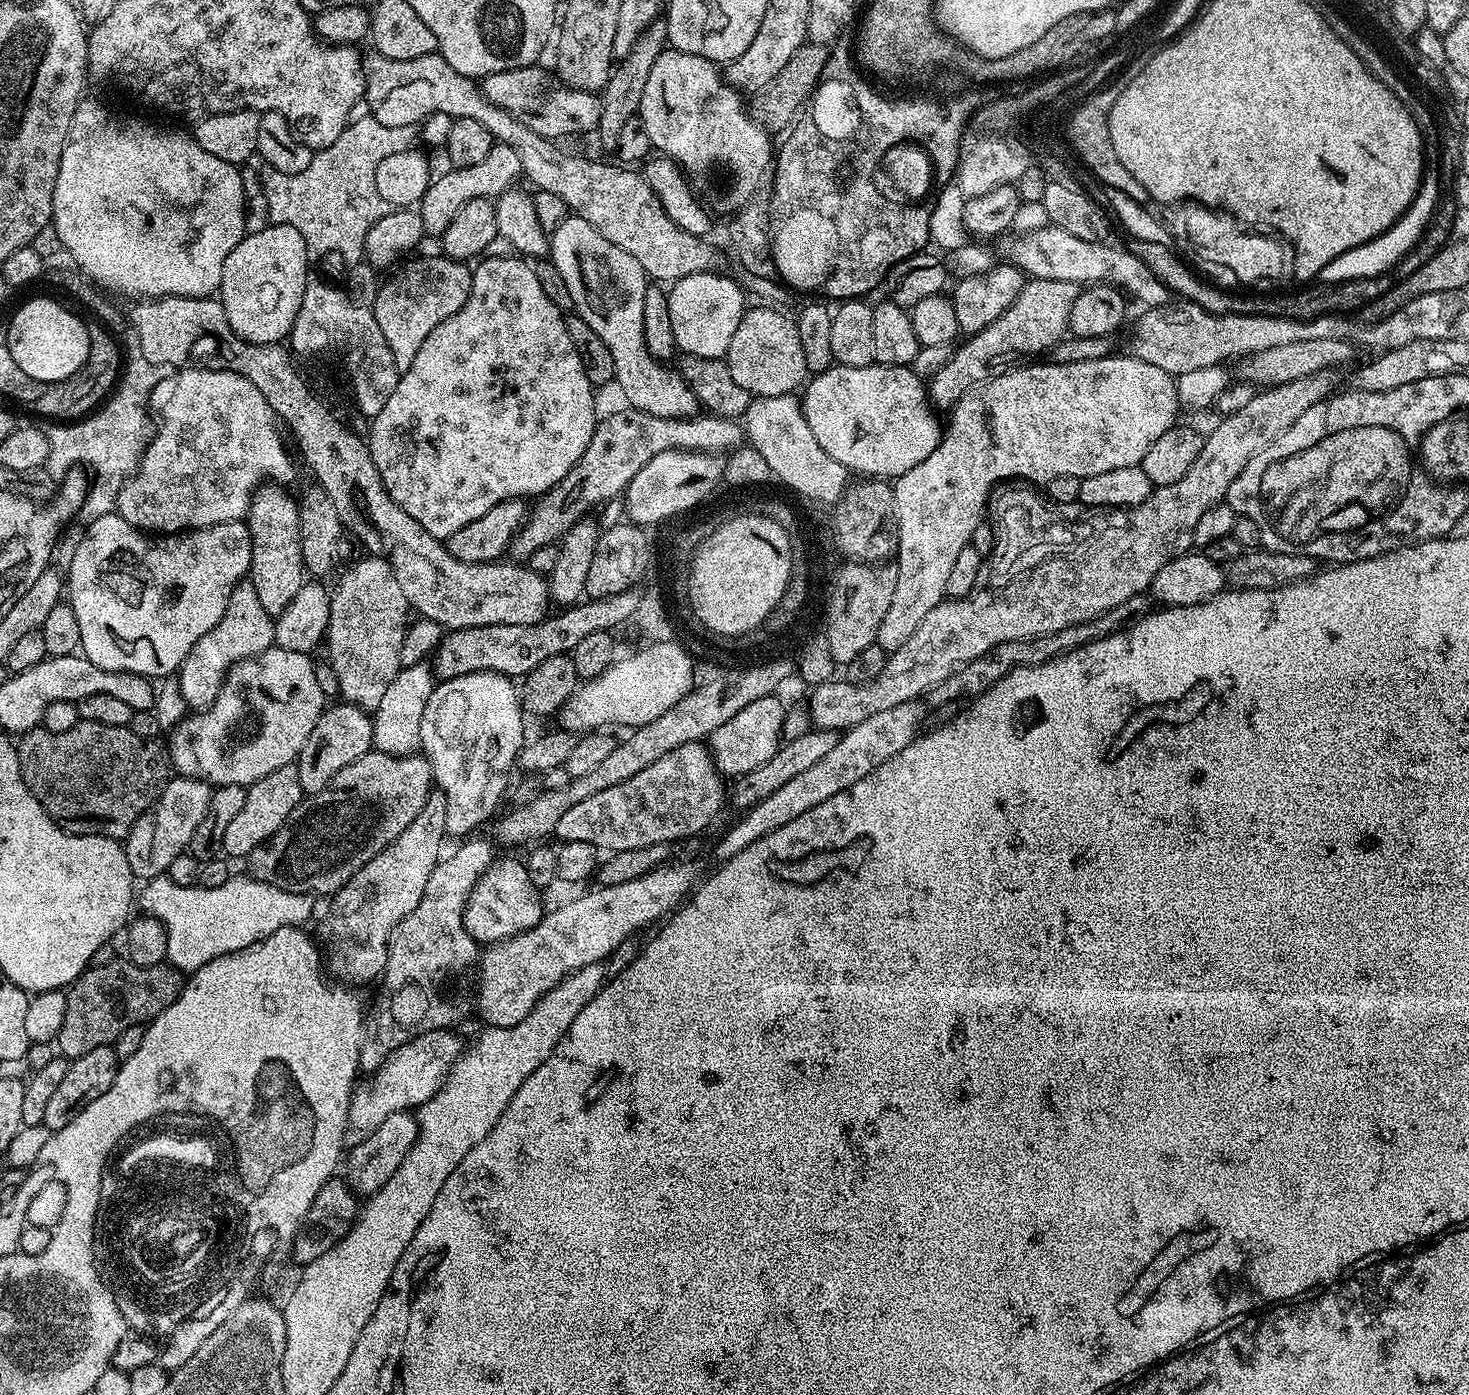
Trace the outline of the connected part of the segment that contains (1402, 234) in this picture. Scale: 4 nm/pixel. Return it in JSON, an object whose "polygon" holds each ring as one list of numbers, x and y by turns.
{"polygon":[[1441,183,1428,184,1428,188,1420,188,1412,200,1412,205,1400,215,1400,218,1394,222,1394,226,1390,226,1383,234,1375,236,1362,246,1354,246,1346,250,1346,254,1338,254,1334,262,1330,262,1323,268,1319,279,1325,284,1341,284,1344,280,1365,280,1371,276,1380,276,1383,272,1392,272,1401,258,1415,248,1420,235,1431,224,1441,192]]}

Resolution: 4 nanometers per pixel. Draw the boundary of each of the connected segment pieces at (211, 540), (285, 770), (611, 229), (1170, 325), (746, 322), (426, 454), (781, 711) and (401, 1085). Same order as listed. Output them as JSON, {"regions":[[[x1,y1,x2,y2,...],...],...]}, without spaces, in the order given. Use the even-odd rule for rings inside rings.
{"regions":[[[109,514,91,521,85,528,88,529,85,530,84,537,77,542,76,549,72,552,72,561,69,562,68,568,66,567,66,600,72,606,75,617,78,618,82,655,90,662,94,662,94,666,107,672,135,672,137,676,149,678,171,677,188,657,190,650,194,650,198,638,214,630,218,618,222,618,226,610,226,602,230,594,236,585,249,575,252,566,252,547,247,523,244,520,231,520,205,528,194,528,187,532,149,534,134,527,130,522,126,522,119,514]],[[295,763,278,766,274,774,266,774,266,778,258,778,247,785,246,802,242,802,242,810,226,825,226,834,222,834,220,843,223,855,247,858,259,844,264,844,290,818,290,814,299,808,306,793,302,790,302,782,298,782,298,770]],[[379,54,369,55,366,60,366,99,371,115,384,126,411,128,433,112,482,122,482,126,490,130,493,141,515,150,525,179,528,178,535,189,558,194,558,198,562,198,575,215,590,222,602,238,626,250,626,254,634,254,653,281,675,282,713,267,709,241,678,227,639,171,615,163,583,160,555,148,542,133,535,132,528,125,531,123,484,97,481,85,473,77,458,74,458,70,439,54,409,60,387,60]],[[1169,302,1162,305,1160,308,1148,308,1144,310,1144,313,1140,316,1140,321,1136,324,1136,329,1132,332,1132,348,1130,348,1131,355,1138,357,1142,362,1150,362,1150,366,1158,366,1158,370,1166,370,1166,374,1178,377,1182,374,1190,374,1190,370,1202,370,1203,368,1214,368,1223,365,1223,360,1230,360,1233,358,1239,358,1242,356,1249,356,1254,354,1258,350,1270,350,1270,346,1287,346,1289,342,1306,342,1310,338,1326,338,1333,335,1334,328,1332,328,1332,322,1334,322,1332,316,1319,316,1317,320,1289,320,1286,316,1269,316,1267,314,1263,316,1233,316,1231,314,1221,314,1219,312,1208,312,1202,306,1191,302]],[[776,306,749,307,744,313,734,338,730,340,726,363,734,382,752,397,791,396,805,387,810,373,806,366,806,353,802,351,802,338,793,317,783,316]],[[515,255,491,256,484,258,489,260,481,259,481,264,472,268,470,294,462,310,430,330,430,338,422,342,414,362,410,362,410,370,399,373,394,394,386,398,386,406,382,406,382,411,371,417,372,429,366,432,366,443,374,458,374,466,378,466,378,474,382,474,382,482,390,498,394,498,394,502,398,502,398,506,402,506,402,510,406,510,406,514,414,518,414,522,421,524,430,534,434,534,434,538,442,541,447,541,454,530,462,530,462,526,474,522,474,518,482,518,486,510,494,510,494,506,505,504,508,500,529,498,528,496,540,498,551,488,555,488,562,482,562,478,566,478,566,474,570,474,578,458,586,454,586,446,590,446,590,438,598,423,592,380,584,369,584,360,580,357,571,334,568,333,568,324,564,321,565,313,556,308,550,298,546,298,546,290,542,290,542,282,534,274,527,259,517,258]],[[779,695,758,698,758,702,750,702,746,710,740,710,726,722,726,726,718,726,710,737,710,748,716,766,722,774,741,778,750,770,758,770,765,762,770,762,782,743,783,723,789,709,780,701]],[[435,1028,418,1034,379,1061,377,1068,380,1069,373,1074,372,1080,361,1079,352,1089,348,1125,344,1131,345,1149,351,1150,366,1138,370,1138,370,1134,374,1134,374,1130,378,1130,378,1126,382,1126,382,1122,390,1118,390,1114,419,1109,421,1104,444,1085,448,1071,454,1067,465,1047,465,1041,460,1041,452,1030]]]}

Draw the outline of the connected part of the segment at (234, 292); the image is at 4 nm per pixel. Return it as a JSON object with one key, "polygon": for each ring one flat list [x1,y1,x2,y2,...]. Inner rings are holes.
{"polygon":[[269,223,268,228,260,228,257,232,249,231,230,250,230,258,226,258,226,266,222,266,222,278,218,289,220,305,226,310,226,318,234,330,246,342,251,344,279,344,289,339,292,327,296,324,296,315,302,306,302,298,306,286,310,283,308,276,308,260,310,253,302,234,289,224]]}

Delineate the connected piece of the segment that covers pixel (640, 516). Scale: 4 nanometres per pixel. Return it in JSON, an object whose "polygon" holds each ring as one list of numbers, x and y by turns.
{"polygon":[[677,448,656,454,628,483,627,519,637,526,649,526,660,524,671,516,680,516,691,508,699,509,704,493,712,488,714,479,720,475,720,462,723,458,723,455,711,452,687,452]]}

